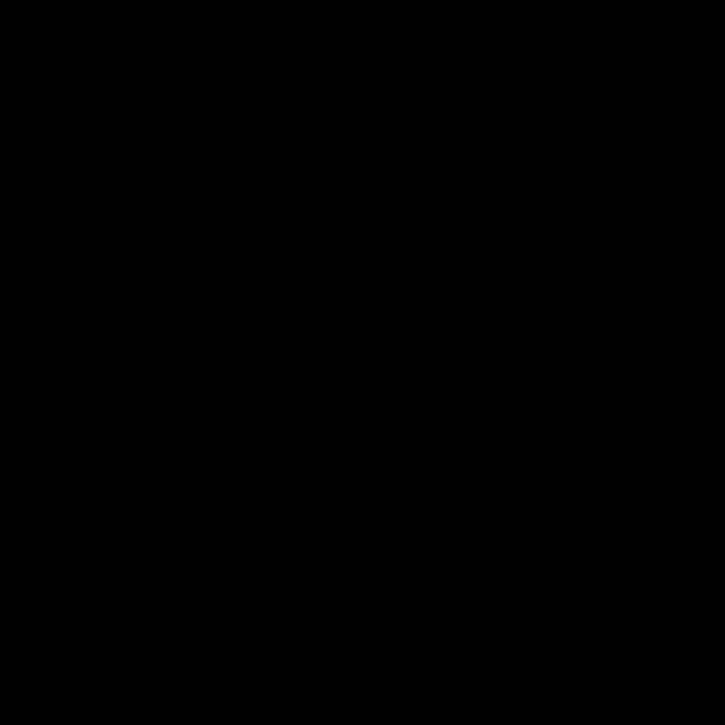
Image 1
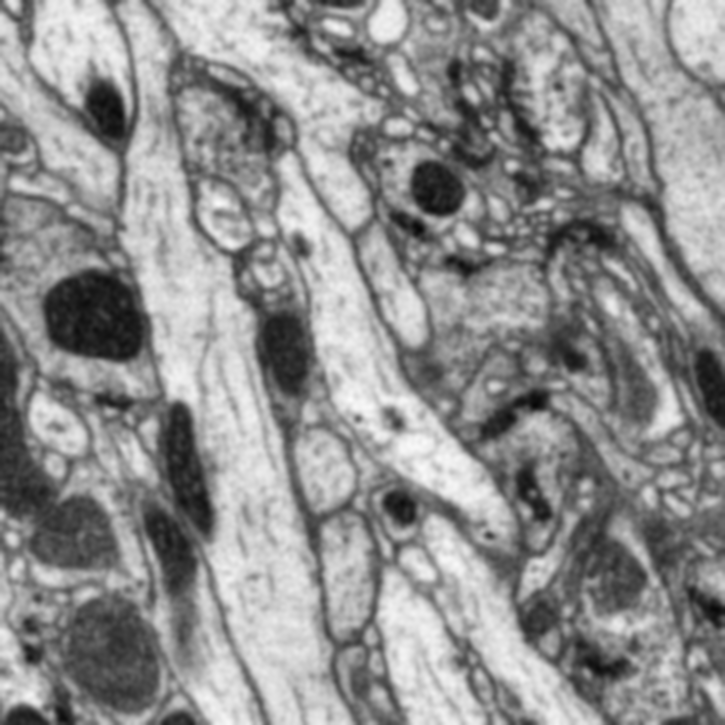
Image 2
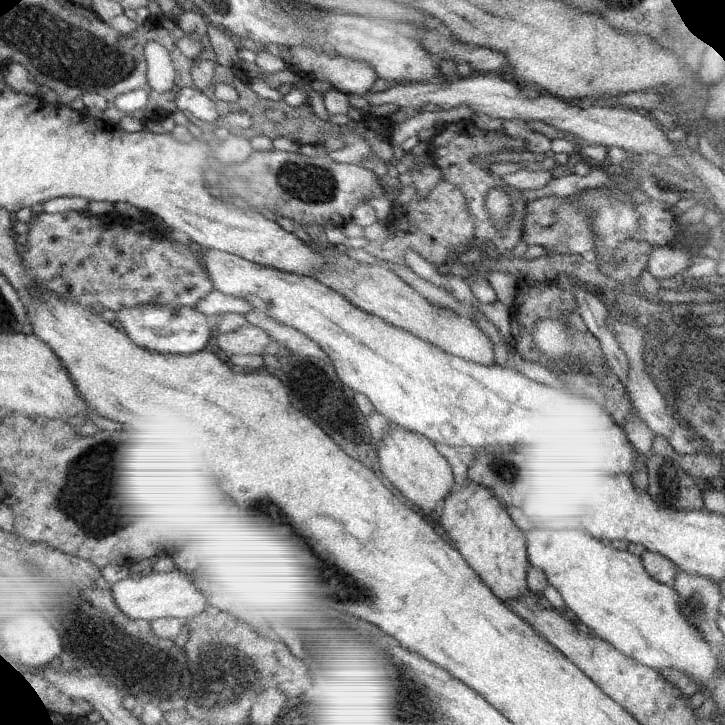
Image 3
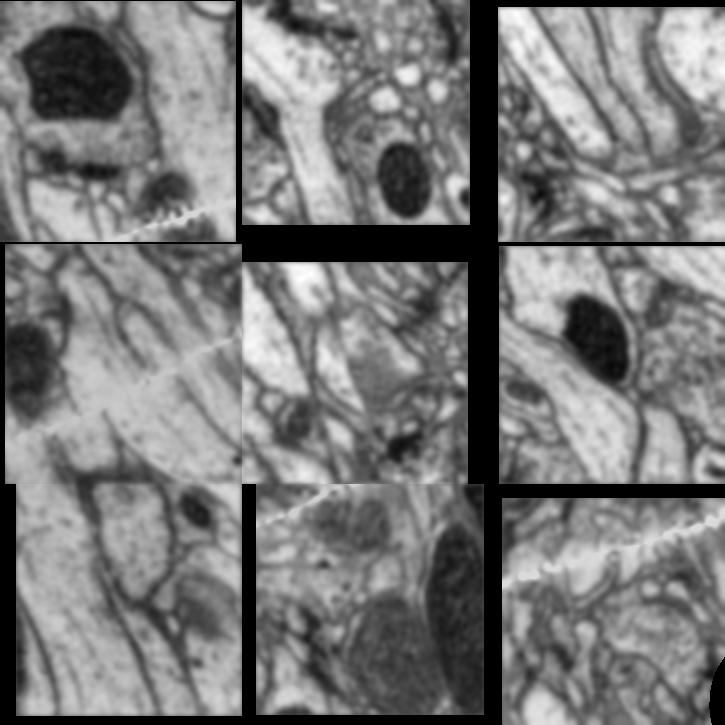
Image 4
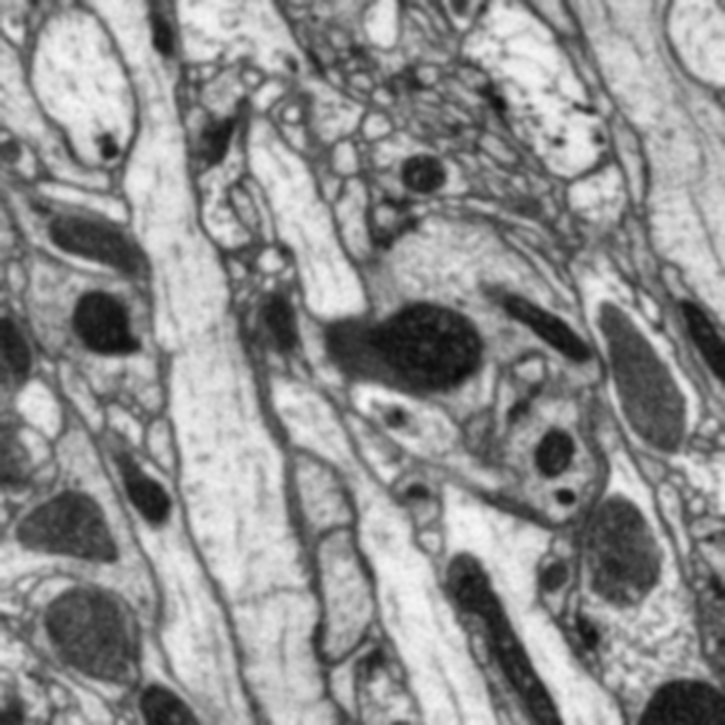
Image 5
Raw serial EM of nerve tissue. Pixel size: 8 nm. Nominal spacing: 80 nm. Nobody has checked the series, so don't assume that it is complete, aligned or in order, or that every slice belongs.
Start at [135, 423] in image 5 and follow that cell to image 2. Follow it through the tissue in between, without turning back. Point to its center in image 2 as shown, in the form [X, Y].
[135, 458]

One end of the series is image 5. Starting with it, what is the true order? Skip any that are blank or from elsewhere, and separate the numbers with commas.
5, 2, 3, 4

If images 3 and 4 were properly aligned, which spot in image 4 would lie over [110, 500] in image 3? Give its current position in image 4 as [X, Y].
[69, 86]

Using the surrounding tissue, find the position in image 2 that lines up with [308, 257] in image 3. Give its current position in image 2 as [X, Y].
[373, 244]

